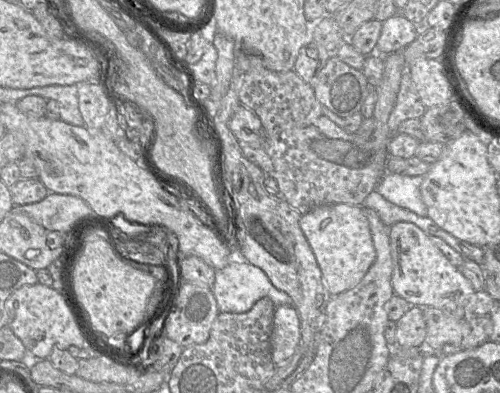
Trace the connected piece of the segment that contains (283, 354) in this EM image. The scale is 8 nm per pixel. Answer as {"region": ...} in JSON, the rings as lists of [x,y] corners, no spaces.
{"region":[[[293,305],[275,308],[271,335],[272,359],[275,365],[283,364],[301,344],[300,319]]]}

